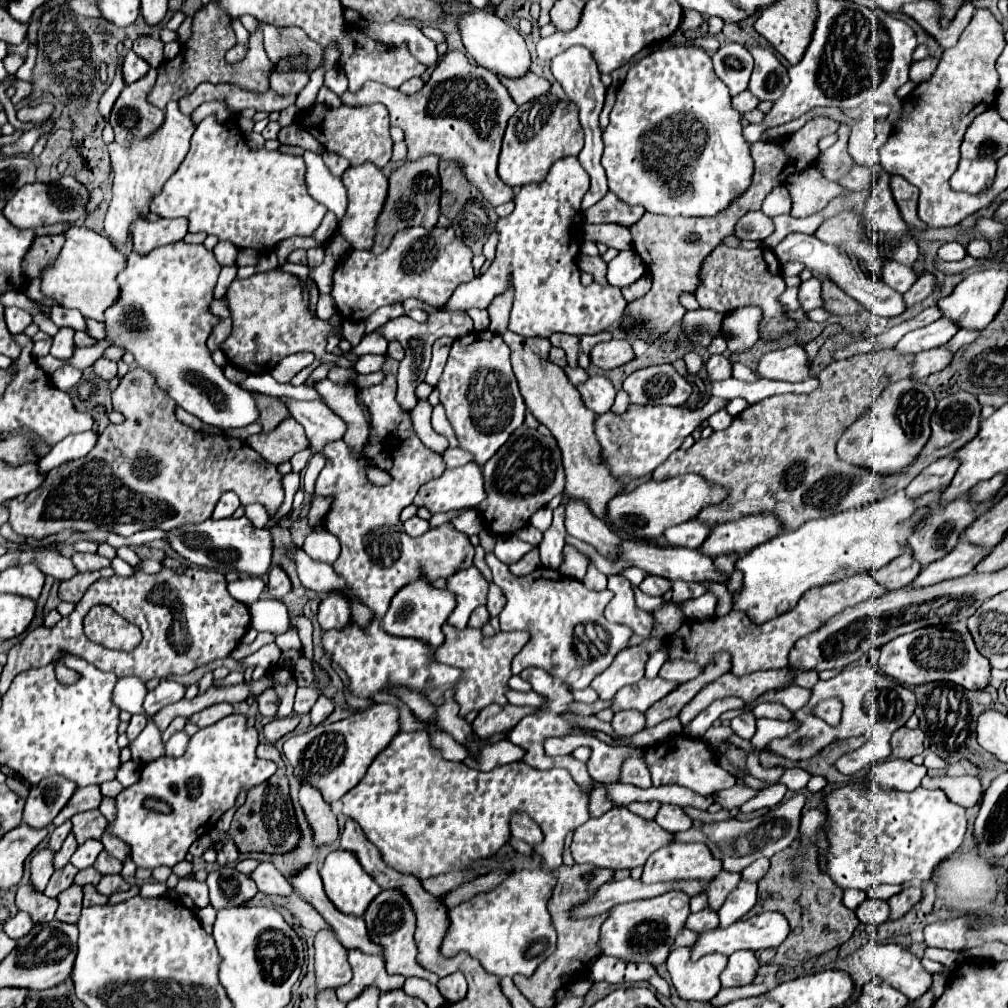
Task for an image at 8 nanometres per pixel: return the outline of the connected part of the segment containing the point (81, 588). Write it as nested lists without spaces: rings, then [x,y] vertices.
[[[83,572],[83,574],[77,574],[75,578],[65,580],[65,582],[59,584],[59,598],[63,602],[77,604],[83,598],[83,594],[87,592],[87,588],[91,584],[95,584],[99,578],[101,578],[99,572]]]

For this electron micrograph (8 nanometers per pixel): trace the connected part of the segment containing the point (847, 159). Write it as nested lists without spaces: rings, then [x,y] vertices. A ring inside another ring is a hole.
[[[840,123],[838,129],[837,142],[831,148],[821,153],[821,172],[831,178],[831,180],[839,180],[841,176],[845,176],[849,172],[849,168],[853,166],[853,158],[849,156],[848,139],[850,128],[844,123]]]

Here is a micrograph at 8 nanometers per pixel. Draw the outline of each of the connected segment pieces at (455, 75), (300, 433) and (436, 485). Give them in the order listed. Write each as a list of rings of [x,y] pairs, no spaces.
[[[447,52],[435,66],[431,80],[417,94],[407,96],[385,84],[365,82],[355,94],[347,90],[339,98],[343,106],[383,104],[389,112],[391,126],[399,126],[405,132],[409,160],[429,154],[437,154],[443,160],[455,160],[465,170],[469,182],[473,182],[483,196],[487,196],[491,206],[513,200],[513,190],[497,176],[497,158],[505,126],[515,114],[517,104],[511,102],[507,88],[493,72],[481,66],[471,66],[463,52]]]
[[[293,418],[281,422],[275,430],[263,436],[249,436],[247,444],[257,450],[267,462],[279,466],[293,458],[293,454],[307,448],[307,436],[301,426]]]
[[[471,462],[461,468],[445,470],[443,476],[423,484],[415,496],[417,508],[427,508],[431,514],[475,508],[485,498],[481,466]]]

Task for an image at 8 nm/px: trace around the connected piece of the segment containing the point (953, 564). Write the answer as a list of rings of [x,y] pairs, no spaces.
[[[959,542],[947,558],[941,558],[939,562],[933,562],[931,566],[923,568],[913,586],[931,586],[933,582],[943,582],[951,578],[959,578],[965,574],[971,574],[975,566],[989,554],[989,548],[975,546],[969,542]]]

